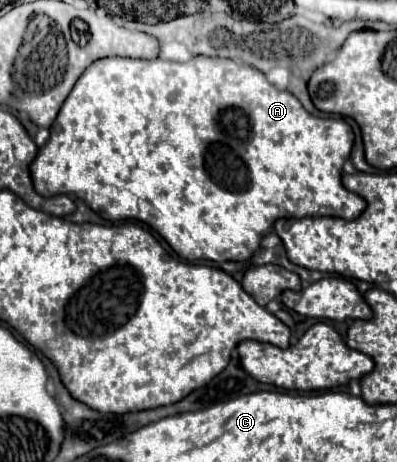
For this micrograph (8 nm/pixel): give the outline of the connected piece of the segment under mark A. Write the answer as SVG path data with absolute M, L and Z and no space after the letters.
M107 57L107 59L99 59L99 61L95 61L95 63L91 63L89 67L87 67L87 71L79 77L79 81L75 83L75 87L73 87L73 91L67 95L67 99L65 99L65 103L63 103L63 107L61 107L61 111L59 111L59 115L57 115L57 119L55 119L55 123L51 125L51 137L49 137L49 141L47 141L47 145L45 147L41 147L39 149L39 153L37 153L37 157L35 157L35 161L31 163L31 179L33 179L33 185L35 185L35 191L39 193L39 195L43 195L45 197L45 193L47 193L47 197L53 197L53 195L59 195L59 193L65 193L65 195L77 195L79 199L83 199L97 215L101 215L103 219L107 219L107 221L121 221L121 219L135 219L135 221L143 221L143 223L147 223L153 231L157 231L171 247L173 247L173 251L181 257L181 259L185 259L185 261L203 261L203 259L209 259L209 261L217 261L217 263L221 263L221 261L247 261L247 259L251 259L251 255L257 251L257 249L261 249L261 241L263 241L263 237L267 235L267 233L271 233L271 229L273 229L273 225L275 225L275 221L277 219L291 219L291 217L295 217L295 219L301 219L301 217L315 217L315 215L325 215L325 217L341 217L341 219L357 219L361 213L363 213L363 209L367 207L367 203L365 203L365 199L363 197L359 197L357 193L351 193L351 191L347 191L345 187L343 187L343 183L341 183L341 175L343 175L343 163L349 159L349 155L351 155L351 149L353 149L353 141L355 141L355 135L353 135L353 131L351 131L351 127L349 127L349 123L345 123L343 119L323 119L323 117L315 117L315 115L311 115L309 111L305 111L305 107L301 105L301 101L293 95L293 93L289 93L289 91L279 91L273 83L269 83L267 81L267 77L261 73L261 71L257 71L257 69L253 69L253 67L243 67L243 65L237 65L235 61L231 61L231 59L217 59L217 57L211 57L211 59L207 59L207 57L195 57L193 61L189 61L189 63L175 63L175 61L163 61L163 59L151 59L151 61L147 61L147 59L125 59L125 57Z

